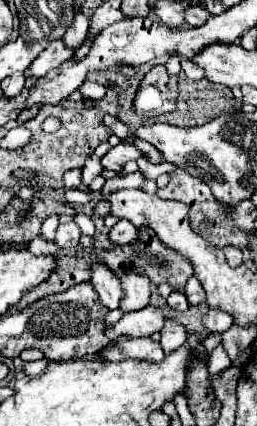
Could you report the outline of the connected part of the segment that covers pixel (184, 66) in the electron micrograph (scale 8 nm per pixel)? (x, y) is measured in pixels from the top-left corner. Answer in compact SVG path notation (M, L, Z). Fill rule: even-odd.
M179 56L179 60L181 60L181 69L188 78L191 80L200 80L204 78L204 72L201 67L197 66L191 60L183 58L183 56Z

